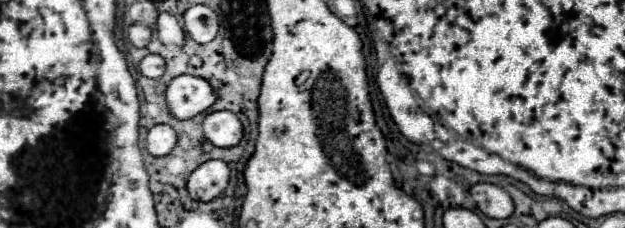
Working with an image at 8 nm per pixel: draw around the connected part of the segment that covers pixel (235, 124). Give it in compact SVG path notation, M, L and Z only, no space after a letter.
M213 111L203 121L203 133L215 147L235 147L243 137L243 127L235 113Z

